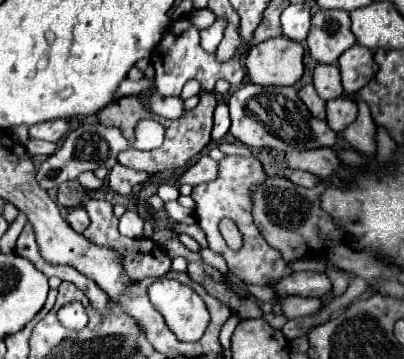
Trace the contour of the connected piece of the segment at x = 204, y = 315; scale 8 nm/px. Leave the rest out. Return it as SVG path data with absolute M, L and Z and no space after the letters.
M158 279L148 287L148 299L152 301L152 307L164 317L166 325L180 341L198 341L204 335L210 317L204 301L198 297L198 293L192 287L182 285L176 279Z

